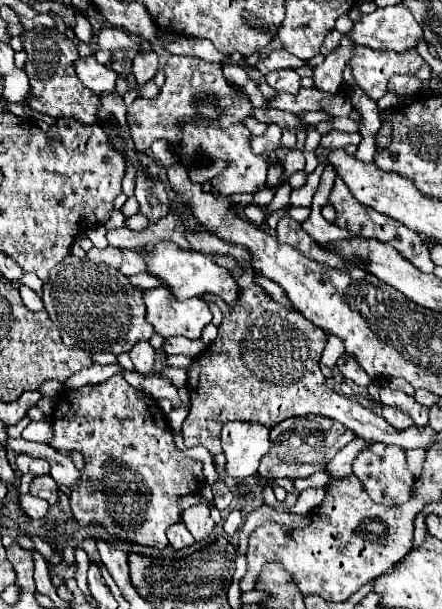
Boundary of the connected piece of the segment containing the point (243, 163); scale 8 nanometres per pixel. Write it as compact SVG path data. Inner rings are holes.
M170 56L164 68L166 80L160 88L156 100L138 98L128 110L130 118L130 130L132 140L140 152L146 152L154 140L164 138L182 156L212 156L214 160L228 160L228 168L212 180L212 186L218 188L222 196L230 196L236 192L248 192L254 194L256 190L262 190L266 184L266 172L268 164L262 156L256 156L250 150L250 132L240 124L246 116L252 116L252 102L246 94L240 94L238 88L230 86L222 76L222 64L220 62L206 62L192 56ZM212 92L216 96L216 104L222 110L222 116L218 120L204 120L196 116L196 94L208 94Z

